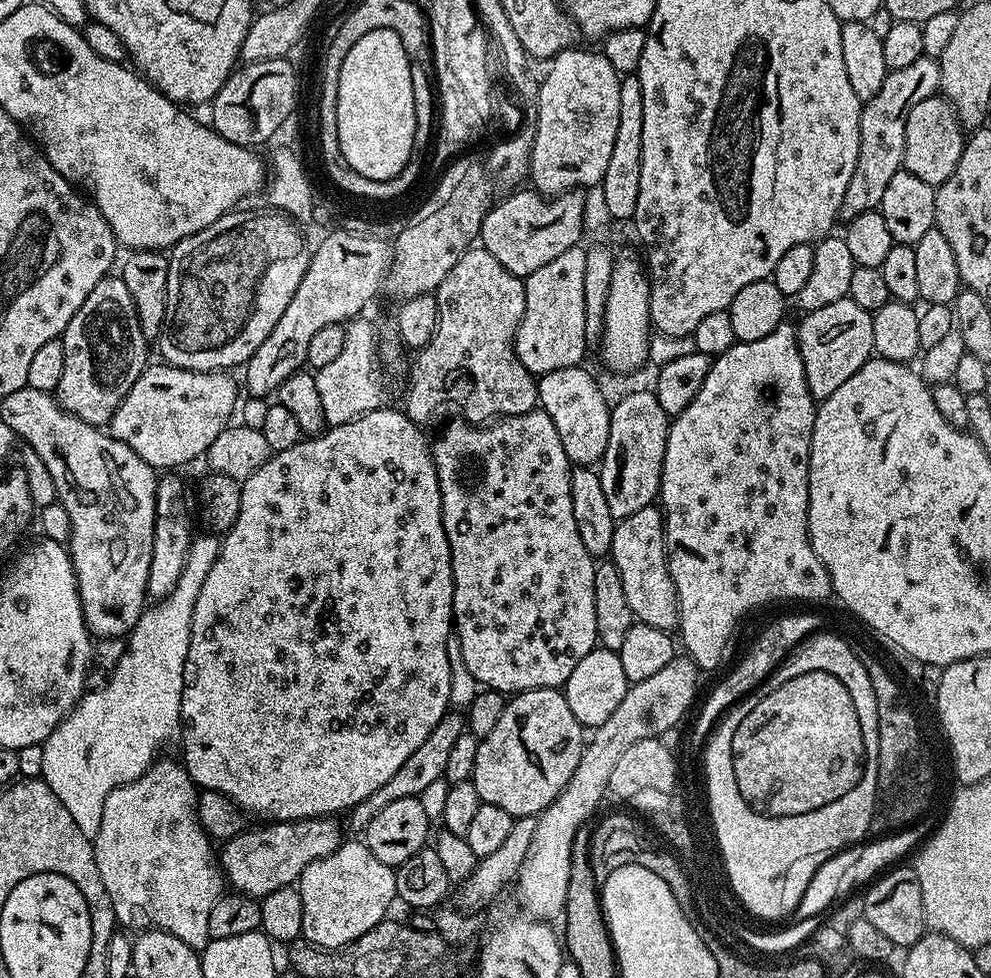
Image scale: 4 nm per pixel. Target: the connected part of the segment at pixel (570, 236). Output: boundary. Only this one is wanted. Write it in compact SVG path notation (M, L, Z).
M516 190L505 200L497 199L488 209L484 220L480 223L479 243L510 274L526 277L534 274L546 262L558 258L566 250L577 247L581 243L580 236L585 235L584 192L573 190L557 196L542 196L535 190Z

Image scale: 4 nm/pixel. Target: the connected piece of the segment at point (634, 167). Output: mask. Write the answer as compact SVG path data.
M628 74L620 81L618 90L618 134L614 134L614 150L606 174L600 179L599 188L606 198L613 221L631 221L638 206L638 181L642 178L642 82L635 74Z

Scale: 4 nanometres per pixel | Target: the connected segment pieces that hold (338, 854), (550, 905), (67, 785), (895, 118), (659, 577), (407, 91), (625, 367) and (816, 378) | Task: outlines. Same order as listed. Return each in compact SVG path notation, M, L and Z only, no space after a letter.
M359 839L341 843L334 854L326 854L326 858L318 858L318 862L310 862L306 870L302 870L298 881L302 894L302 936L309 944L318 948L345 948L350 942L362 938L366 930L374 930L389 915L388 907L396 900L396 874L393 865L378 862L374 854Z
M677 655L666 662L658 674L637 680L629 686L618 710L614 710L614 714L610 714L610 718L606 718L606 722L602 722L602 726L595 728L587 737L582 758L578 758L578 766L570 782L566 782L555 802L536 817L530 850L526 850L526 859L516 875L516 896L527 915L545 922L555 921L555 916L556 919L563 917L566 886L570 882L570 854L578 826L593 819L592 811L608 792L610 773L614 771L614 762L618 762L618 757L628 747L634 746L634 742L657 739L664 730L681 723L679 720L687 714L696 696L696 676L698 669L687 655Z
M216 534L203 535L193 535L192 545L188 547L188 557L174 590L170 590L166 598L145 607L138 622L128 633L122 662L118 662L112 677L100 688L85 691L78 703L72 707L70 715L44 740L41 777L48 783L50 790L58 794L58 802L66 806L66 811L70 813L70 818L74 818L78 830L82 830L82 834L86 834L90 841L95 840L102 826L102 810L106 807L106 798L110 798L115 788L139 778L157 759L156 751L175 732L177 735L180 728L184 666L188 662L190 650L194 602L198 602L198 590L202 590L202 582L206 582L206 574L210 574L210 566L214 566L220 553L221 537Z
M920 56L918 62L910 66L902 66L902 70L889 72L886 82L882 82L882 90L874 94L874 98L863 101L860 110L860 129L858 130L858 162L854 166L854 174L850 174L850 182L846 186L846 198L842 198L840 220L847 222L863 212L874 212L882 202L882 193L894 174L901 171L906 150L906 118L910 118L910 110L922 102L922 98L937 95L940 86L940 61L930 56Z
M659 507L643 508L638 514L630 514L630 518L619 521L612 539L611 563L618 566L622 574L622 590L626 590L626 602L630 602L633 617L646 626L654 626L658 630L671 633L679 625L680 611L676 587L670 578L668 554L664 551L664 513Z
M388 29L363 35L343 59L338 74L338 142L346 162L363 178L388 180L403 156L413 156L413 67L400 37Z
M624 252L613 259L610 292L606 294L604 332L600 335L598 351L616 372L632 372L648 360L648 341L652 328L650 281L641 257L636 256Z
M850 299L830 302L822 310L803 313L796 329L798 346L802 354L802 366L806 370L806 382L812 399L819 402L830 398L850 374L854 374L865 362L873 359L874 326L872 313L862 310L858 302Z

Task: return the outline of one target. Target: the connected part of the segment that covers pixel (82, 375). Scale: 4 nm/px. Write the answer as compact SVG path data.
M116 274L103 276L98 286L90 290L86 302L78 306L78 314L70 318L62 339L66 367L54 393L56 401L87 424L107 425L150 360L150 341L138 326L138 310L134 310L134 298L130 298L126 282Z

